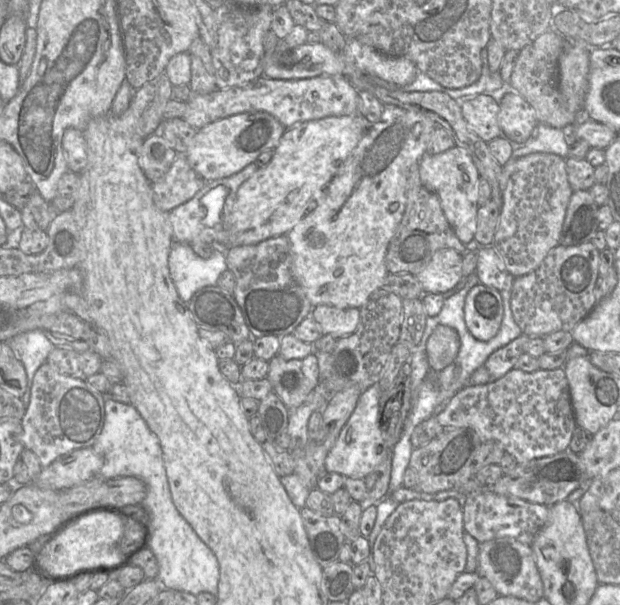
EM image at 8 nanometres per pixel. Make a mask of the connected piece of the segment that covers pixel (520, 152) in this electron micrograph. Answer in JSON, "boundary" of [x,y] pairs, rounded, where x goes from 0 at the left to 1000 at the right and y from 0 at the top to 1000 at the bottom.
{"boundary":[[[868,203],[860,223],[847,235],[845,241],[829,246],[824,264],[858,253],[890,253],[911,264],[916,261],[916,218],[889,210],[879,203]]]}

